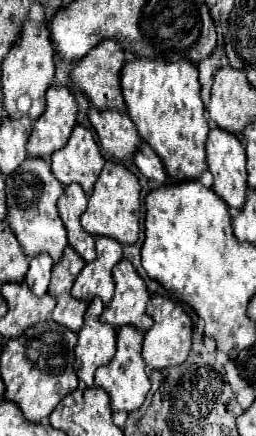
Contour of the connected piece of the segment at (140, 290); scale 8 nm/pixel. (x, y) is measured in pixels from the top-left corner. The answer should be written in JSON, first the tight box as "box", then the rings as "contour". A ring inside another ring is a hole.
{"box":[100,259,152,331],"contour":[[[122,259],[112,269],[116,283],[116,293],[110,305],[102,311],[100,321],[112,323],[116,327],[134,325],[140,331],[146,331],[152,325],[152,317],[146,315],[146,305],[150,301],[150,291],[146,281],[138,275],[134,265],[128,259]]]}

